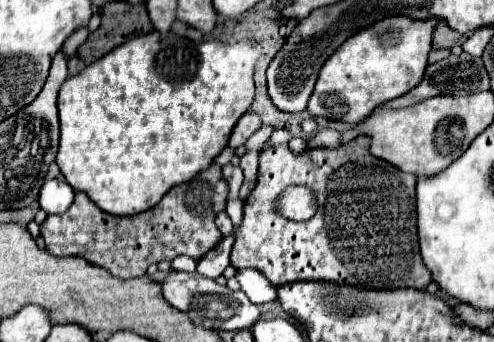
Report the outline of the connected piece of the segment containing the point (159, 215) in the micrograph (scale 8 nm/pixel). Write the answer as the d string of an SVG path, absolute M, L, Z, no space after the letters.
M214 162L210 168L202 170L196 180L174 186L152 210L146 210L136 216L110 216L102 212L84 192L76 192L72 206L64 214L52 214L40 226L40 234L46 242L46 250L58 258L62 256L80 256L94 266L106 268L116 278L138 278L146 274L148 264L160 260L174 260L180 254L186 254L194 260L200 260L208 250L212 250L222 238L220 230L214 224L214 216L224 210L228 196L228 184L222 178L222 168Z

